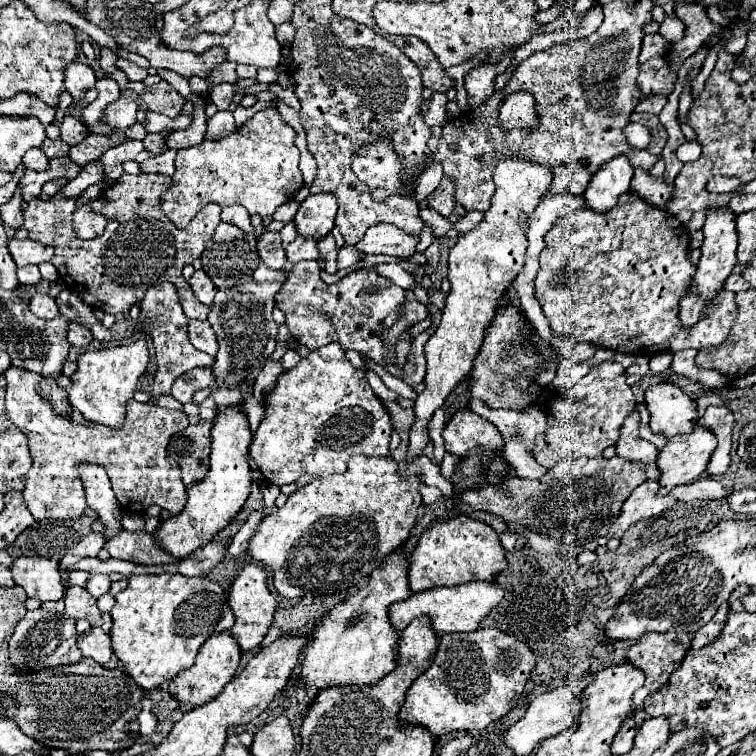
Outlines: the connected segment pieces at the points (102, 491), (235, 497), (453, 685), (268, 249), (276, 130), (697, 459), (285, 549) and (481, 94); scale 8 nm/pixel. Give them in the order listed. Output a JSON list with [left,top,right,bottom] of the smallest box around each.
[[80,463,122,541],[152,407,252,559],[398,629,534,737],[258,231,286,269],[160,109,304,229],[656,425,716,495],[248,455,422,599],[464,47,516,109]]

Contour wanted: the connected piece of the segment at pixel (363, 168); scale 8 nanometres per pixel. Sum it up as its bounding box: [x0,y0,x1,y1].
[352,141,400,201]

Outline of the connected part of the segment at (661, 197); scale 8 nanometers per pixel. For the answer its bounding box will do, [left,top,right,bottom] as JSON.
[630,167,674,209]

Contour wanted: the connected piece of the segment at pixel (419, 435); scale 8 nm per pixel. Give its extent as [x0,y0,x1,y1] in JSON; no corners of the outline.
[406,157,552,463]

